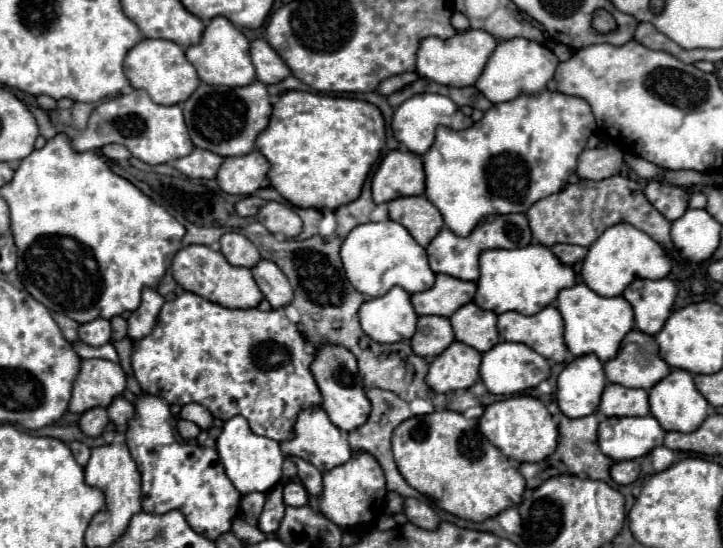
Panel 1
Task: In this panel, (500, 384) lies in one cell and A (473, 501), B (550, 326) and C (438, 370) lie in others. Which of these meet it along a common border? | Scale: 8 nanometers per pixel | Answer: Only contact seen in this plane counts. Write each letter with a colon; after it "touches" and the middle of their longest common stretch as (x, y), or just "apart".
A: apart
B: touches (530, 347)
C: touches (479, 366)

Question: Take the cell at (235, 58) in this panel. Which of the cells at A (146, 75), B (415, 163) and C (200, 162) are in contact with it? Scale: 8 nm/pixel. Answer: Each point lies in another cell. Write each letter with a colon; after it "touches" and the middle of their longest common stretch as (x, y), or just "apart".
A: touches (192, 65)
B: apart
C: apart

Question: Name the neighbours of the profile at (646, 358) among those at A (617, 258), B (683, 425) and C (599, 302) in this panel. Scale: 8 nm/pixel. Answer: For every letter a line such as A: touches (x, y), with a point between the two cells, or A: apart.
A: apart
B: touches (660, 380)
C: touches (618, 347)

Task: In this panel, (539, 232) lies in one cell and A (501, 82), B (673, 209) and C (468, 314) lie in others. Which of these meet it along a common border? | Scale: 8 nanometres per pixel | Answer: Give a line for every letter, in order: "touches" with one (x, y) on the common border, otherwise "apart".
A: apart
B: touches (655, 207)
C: apart

